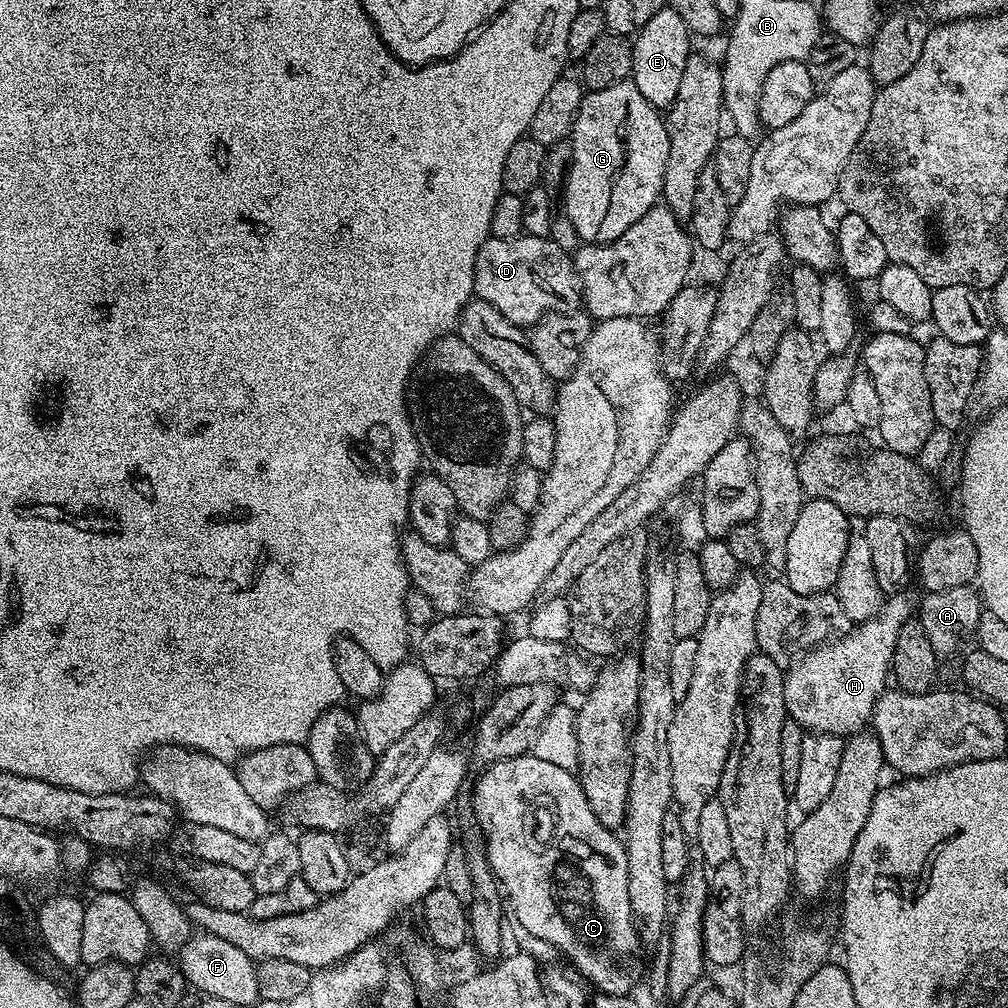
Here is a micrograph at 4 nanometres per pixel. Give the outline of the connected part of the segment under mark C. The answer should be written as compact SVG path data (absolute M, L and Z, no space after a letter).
M531 754L515 756L509 760L499 760L489 768L483 769L476 780L476 788L471 789L474 814L484 832L484 841L488 843L488 861L492 873L500 882L503 895L510 905L510 912L516 915L516 920L536 940L545 940L548 944L560 948L564 956L569 956L571 967L577 968L580 975L597 993L606 995L627 996L636 984L636 975L640 968L636 965L636 955L640 952L642 941L638 931L637 921L630 906L630 890L628 889L628 866L626 864L626 850L623 839L613 829L602 826L590 810L590 802L586 802L586 794L582 790L579 779L573 773L562 770L562 766L554 766L554 762L542 762L542 758Z

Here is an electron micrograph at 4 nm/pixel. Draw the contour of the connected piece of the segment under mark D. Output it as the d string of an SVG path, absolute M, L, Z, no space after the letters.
M521 234L514 238L498 238L489 235L484 245L478 250L474 292L479 299L490 302L490 306L494 306L498 314L521 326L536 324L549 314L575 312L582 304L580 280L576 277L573 257L564 252L562 246L558 246L546 236Z

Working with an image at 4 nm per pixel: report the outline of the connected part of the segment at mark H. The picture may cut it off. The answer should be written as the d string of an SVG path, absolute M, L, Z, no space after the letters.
M904 594L889 595L884 601L882 611L874 618L859 621L853 627L856 629L846 633L841 640L829 638L803 653L787 669L784 678L784 705L788 711L788 719L798 722L800 727L808 732L825 732L847 738L861 731L869 723L878 698L889 687L892 655L898 642L898 630L902 630L905 622L913 619L913 616L913 601L911 604Z

